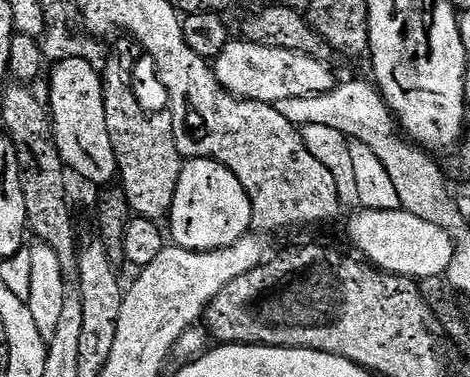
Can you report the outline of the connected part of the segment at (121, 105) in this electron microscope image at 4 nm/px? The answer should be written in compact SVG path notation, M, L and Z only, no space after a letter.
M120 58L107 59L106 73L104 69L101 78L108 139L112 139L120 187L127 195L130 212L149 221L165 222L170 216L172 199L176 199L176 183L180 183L180 171L184 164L172 131L172 115L169 111L146 113L130 86L130 73Z

